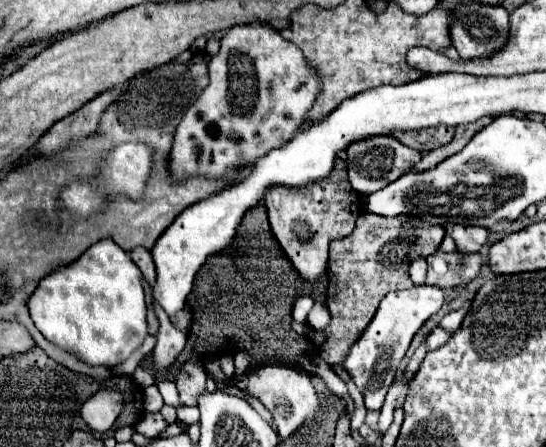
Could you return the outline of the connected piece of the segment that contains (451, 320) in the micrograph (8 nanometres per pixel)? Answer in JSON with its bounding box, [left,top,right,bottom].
[439,304,469,332]

